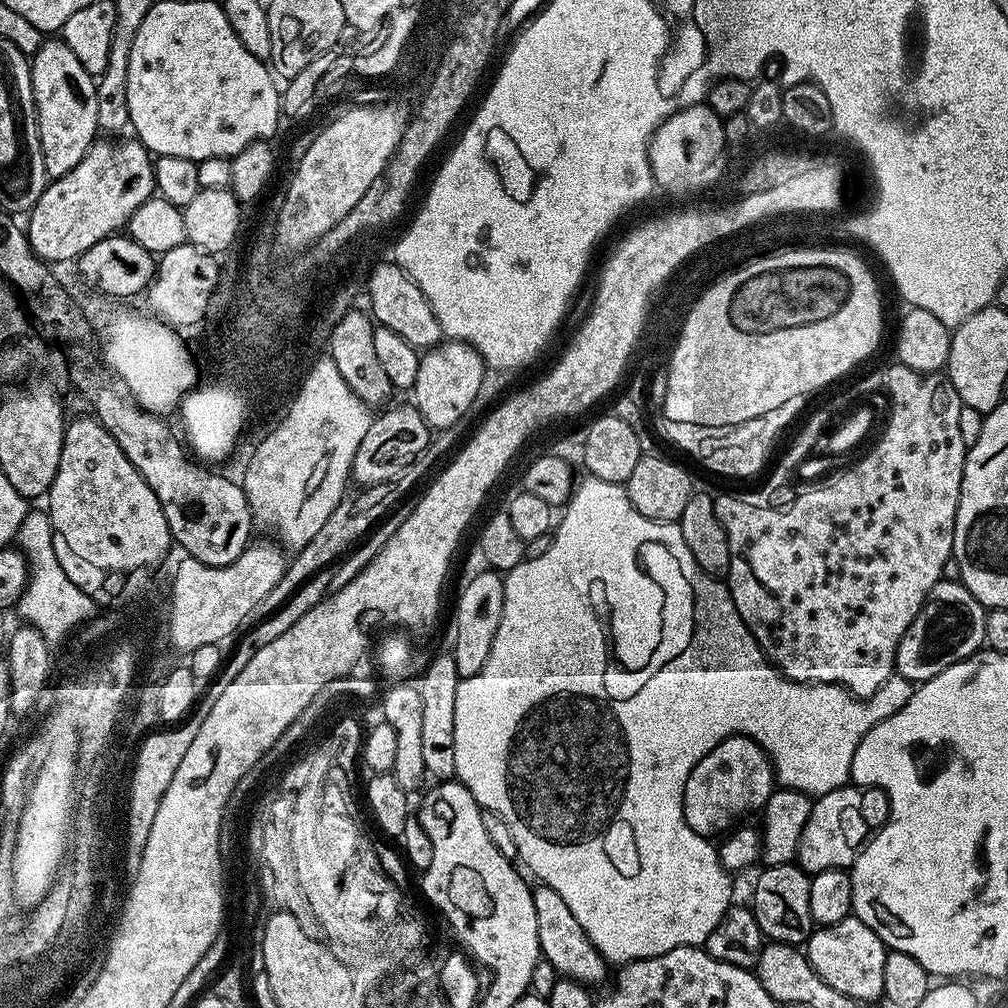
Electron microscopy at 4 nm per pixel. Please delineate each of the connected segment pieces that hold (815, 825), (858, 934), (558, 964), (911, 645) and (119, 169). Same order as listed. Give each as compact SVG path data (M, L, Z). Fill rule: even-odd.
M845 786L813 799L810 818L806 818L806 826L802 826L802 838L796 851L796 860L803 872L815 874L835 868L851 869L869 835L868 824L864 821L863 795L859 787Z
M855 914L842 918L842 922L817 927L806 945L810 966L818 974L818 978L822 978L822 982L834 986L834 990L838 990L841 994L850 994L850 998L865 1002L876 999L879 1001L883 997L882 969L886 967L888 954L889 949L878 938L878 934L874 934L874 930L870 930L870 926L866 926L866 922L862 922Z
M537 883L532 888L532 897L534 898L534 915L538 918L541 957L551 962L554 970L561 977L577 980L582 985L592 986L591 984L602 983L604 979L607 981L609 965L604 955L592 945L582 926L578 926L578 918L570 914L570 906L566 906L564 899L558 895L558 890Z
M941 578L934 585L924 607L898 642L895 675L913 682L923 682L942 674L942 670L954 666L959 660L981 651L986 609L959 579L948 579Z
M100 138L91 144L70 174L55 177L27 213L28 245L41 260L75 261L94 242L119 233L134 210L156 192L153 153L135 138L104 139L108 140Z

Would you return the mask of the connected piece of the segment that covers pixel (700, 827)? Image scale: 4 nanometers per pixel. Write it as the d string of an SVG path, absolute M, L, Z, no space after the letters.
M749 736L726 738L718 748L710 750L710 754L706 754L694 770L688 772L686 819L690 830L700 836L716 838L740 822L735 820L751 812L759 813L778 787L776 773L772 769L771 760L761 753L758 742Z

